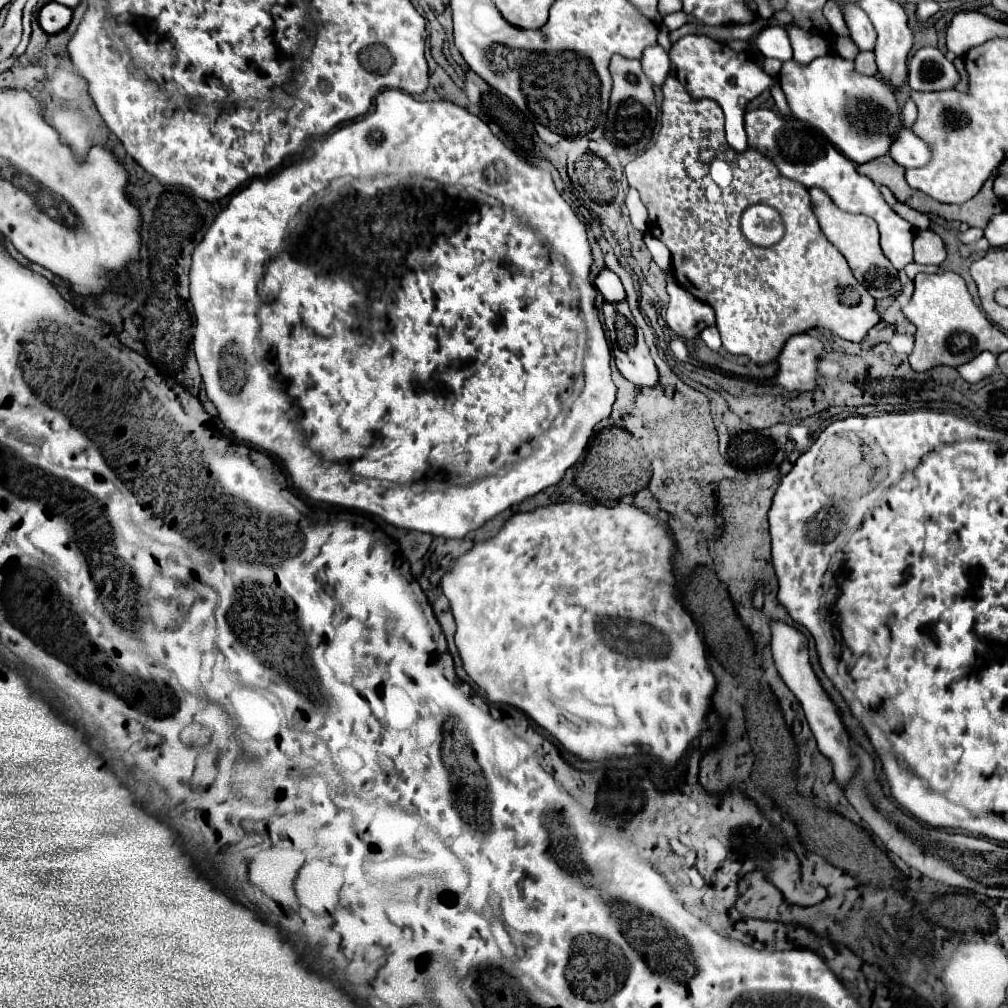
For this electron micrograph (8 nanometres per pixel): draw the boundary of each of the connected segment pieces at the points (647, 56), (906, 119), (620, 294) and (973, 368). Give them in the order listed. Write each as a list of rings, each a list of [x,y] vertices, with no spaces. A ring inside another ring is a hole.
[[[659,44],[647,48],[641,56],[643,72],[651,80],[651,84],[655,84],[655,86],[663,86],[663,82],[669,74],[669,64],[671,64],[669,54]]]
[[[908,100],[900,112],[900,119],[904,126],[911,127],[917,118],[917,107],[912,100]]]
[[[607,268],[595,278],[595,286],[603,294],[605,302],[609,302],[609,304],[619,304],[619,302],[623,302],[627,298],[621,280]]]
[[[981,352],[979,356],[975,356],[973,360],[969,360],[967,364],[961,364],[957,366],[955,370],[959,372],[959,376],[965,380],[965,382],[979,382],[983,378],[989,378],[993,372],[995,372],[995,360],[997,356],[991,354],[991,352]]]

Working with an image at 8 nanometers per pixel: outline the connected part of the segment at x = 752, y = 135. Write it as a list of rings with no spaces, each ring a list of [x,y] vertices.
[[[757,108],[757,110],[751,110],[745,114],[745,132],[747,132],[749,148],[759,150],[763,156],[769,156],[775,162],[781,176],[801,182],[805,188],[823,190],[825,194],[829,194],[833,204],[845,212],[865,214],[869,218],[873,218],[879,226],[881,250],[883,250],[885,258],[897,270],[901,270],[905,264],[913,262],[911,242],[913,242],[915,230],[909,226],[909,222],[905,222],[901,216],[897,216],[887,206],[879,188],[867,176],[857,174],[855,164],[851,160],[847,160],[823,134],[805,126],[801,120],[777,114],[767,108]]]

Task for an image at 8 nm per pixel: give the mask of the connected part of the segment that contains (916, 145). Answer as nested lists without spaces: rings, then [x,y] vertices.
[[[899,130],[891,142],[889,156],[903,168],[919,168],[929,162],[929,148],[923,140],[917,140],[911,130]]]

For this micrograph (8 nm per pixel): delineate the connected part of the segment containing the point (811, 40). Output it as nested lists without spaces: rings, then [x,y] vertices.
[[[770,18],[767,26],[779,25],[783,26],[789,34],[789,40],[791,40],[791,46],[793,46],[793,60],[797,64],[809,64],[811,60],[819,58],[819,56],[825,56],[831,52],[831,42],[829,40],[821,40],[821,36],[809,36],[809,32],[801,32],[797,28],[793,28],[791,24],[780,23],[779,21]]]

